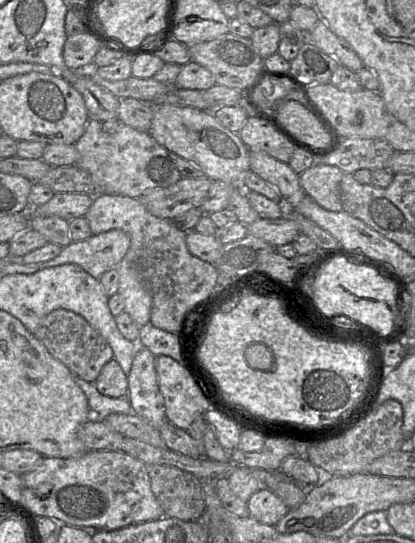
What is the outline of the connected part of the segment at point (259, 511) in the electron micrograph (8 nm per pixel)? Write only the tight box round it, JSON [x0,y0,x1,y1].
[247,487,289,526]

